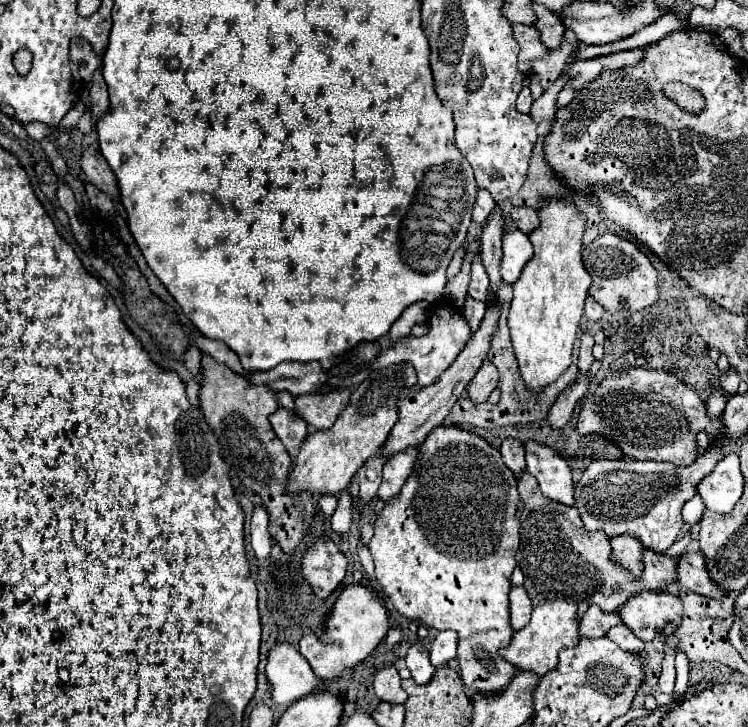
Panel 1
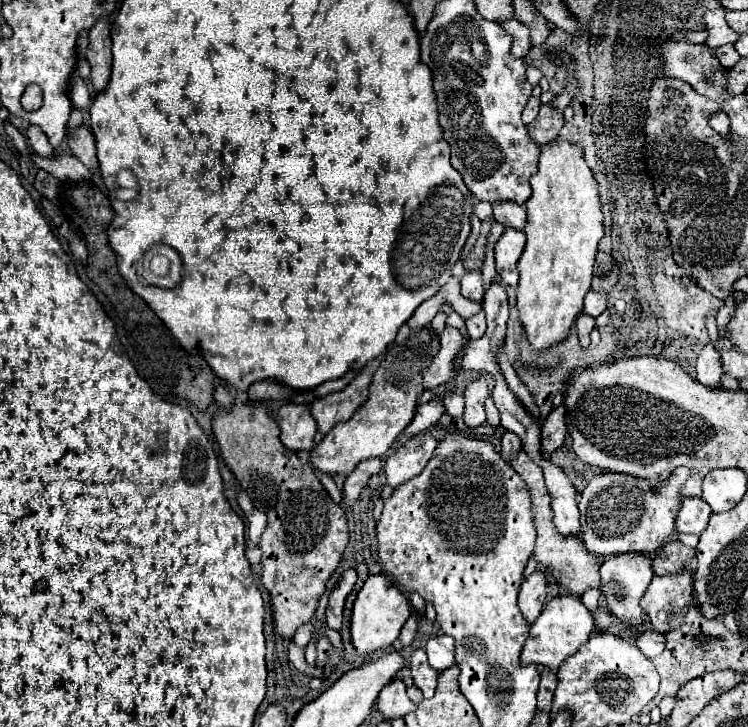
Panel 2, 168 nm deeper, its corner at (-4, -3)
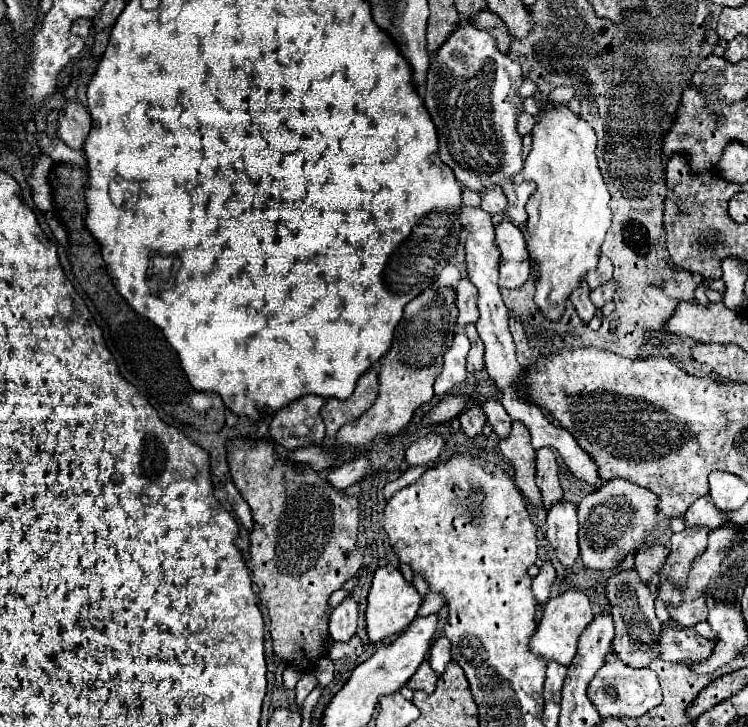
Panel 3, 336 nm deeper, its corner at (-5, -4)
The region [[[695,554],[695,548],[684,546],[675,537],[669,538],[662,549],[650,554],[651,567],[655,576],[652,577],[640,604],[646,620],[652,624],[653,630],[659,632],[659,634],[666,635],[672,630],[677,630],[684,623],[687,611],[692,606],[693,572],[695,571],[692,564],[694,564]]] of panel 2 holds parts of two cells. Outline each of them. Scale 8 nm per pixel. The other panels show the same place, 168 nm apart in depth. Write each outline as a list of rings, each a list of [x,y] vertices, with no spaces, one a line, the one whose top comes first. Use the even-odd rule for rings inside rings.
[[[672,537],[664,543],[662,549],[650,554],[652,570],[655,576],[675,574],[686,565],[694,564],[696,550],[684,546],[677,538]]]
[[[686,565],[675,574],[652,577],[640,604],[654,631],[666,635],[684,623],[692,606],[694,571]]]

